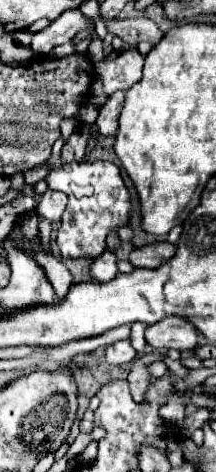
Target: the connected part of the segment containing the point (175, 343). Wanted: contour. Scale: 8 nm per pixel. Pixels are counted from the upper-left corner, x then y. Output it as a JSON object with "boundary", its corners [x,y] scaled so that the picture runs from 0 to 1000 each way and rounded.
{"boundary":[[[787,672],[769,680],[731,680],[694,693],[676,693],[676,701],[667,701],[676,727],[694,735],[713,735],[722,744],[898,739],[907,710],[917,710],[917,701],[898,701],[898,689],[880,689],[880,680],[843,680],[843,672]]]}

